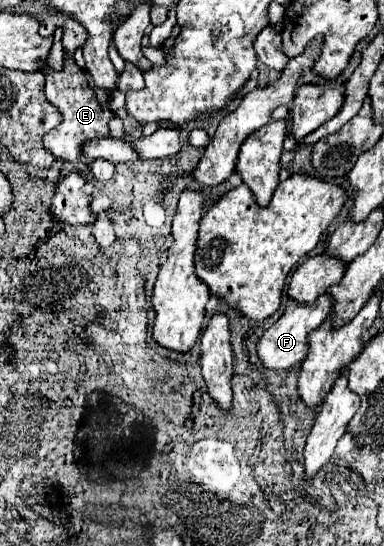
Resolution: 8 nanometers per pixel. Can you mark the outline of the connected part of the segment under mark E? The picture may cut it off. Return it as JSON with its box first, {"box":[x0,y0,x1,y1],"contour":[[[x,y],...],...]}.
{"box":[40,53,116,161],"contour":[[[64,53],[64,65],[62,71],[54,71],[48,63],[42,63],[40,71],[46,77],[46,97],[52,105],[56,105],[62,113],[62,123],[44,135],[44,147],[64,161],[78,161],[80,159],[80,147],[86,139],[100,139],[108,137],[108,121],[116,115],[110,109],[110,93],[106,89],[96,87],[92,75],[84,69],[80,69],[74,61],[74,57]]]}

